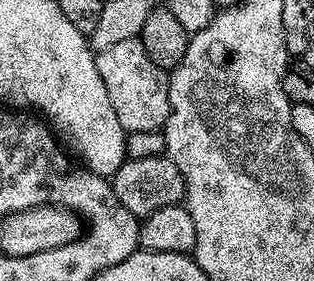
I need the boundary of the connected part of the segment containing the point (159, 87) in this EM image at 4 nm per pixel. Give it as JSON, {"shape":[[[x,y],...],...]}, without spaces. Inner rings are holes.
{"shape":[[[141,38],[120,41],[94,56],[100,81],[108,89],[108,101],[112,101],[112,110],[120,125],[127,133],[141,133],[144,129],[160,131],[165,128],[170,116],[170,77],[167,68],[156,65],[148,57]]]}

